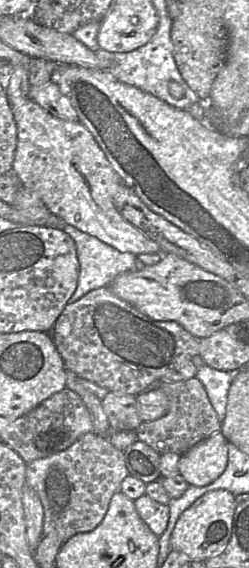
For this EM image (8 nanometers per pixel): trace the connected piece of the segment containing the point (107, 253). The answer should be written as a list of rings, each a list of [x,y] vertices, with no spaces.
[[[62,224],[59,228],[74,240],[80,265],[77,288],[68,304],[92,290],[109,286],[118,275],[138,269],[134,254],[120,252],[73,225]]]

